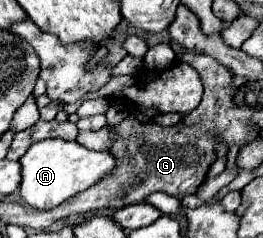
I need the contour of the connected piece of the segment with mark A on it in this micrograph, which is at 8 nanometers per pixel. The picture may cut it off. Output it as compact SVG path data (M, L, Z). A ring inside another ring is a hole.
M45 139L33 143L27 149L27 153L19 159L19 163L23 169L19 193L23 201L35 209L53 209L63 201L67 201L69 197L77 195L79 191L85 191L97 181L109 177L109 173L113 173L115 169L115 157L111 157L109 151L95 153L75 141L63 139Z

